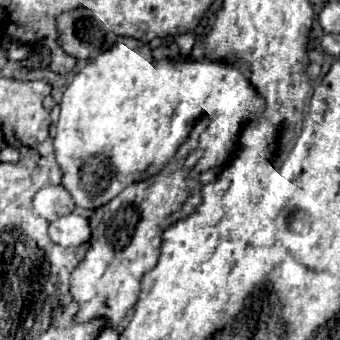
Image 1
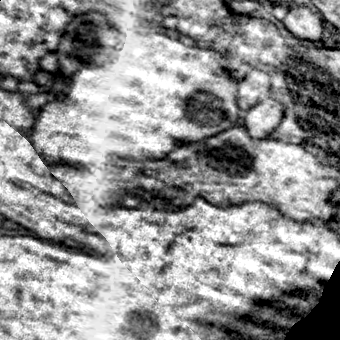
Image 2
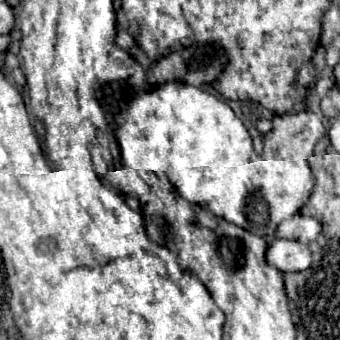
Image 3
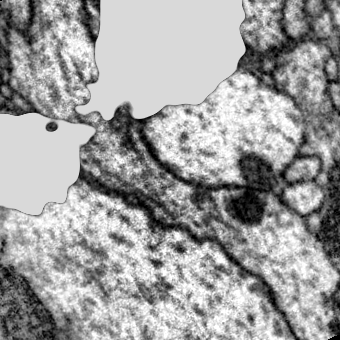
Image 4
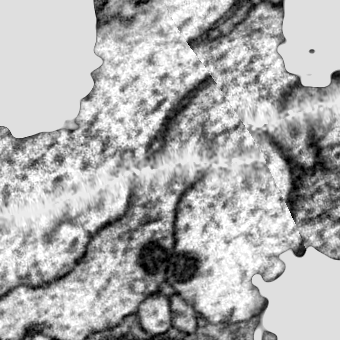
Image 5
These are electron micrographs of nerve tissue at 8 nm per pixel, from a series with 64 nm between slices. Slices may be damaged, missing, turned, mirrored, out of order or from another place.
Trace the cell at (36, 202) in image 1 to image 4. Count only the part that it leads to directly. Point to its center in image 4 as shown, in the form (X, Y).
(304, 169)

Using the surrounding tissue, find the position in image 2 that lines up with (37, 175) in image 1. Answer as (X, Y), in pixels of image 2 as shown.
(234, 62)

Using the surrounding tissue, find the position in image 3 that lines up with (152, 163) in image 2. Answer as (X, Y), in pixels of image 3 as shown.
(177, 193)

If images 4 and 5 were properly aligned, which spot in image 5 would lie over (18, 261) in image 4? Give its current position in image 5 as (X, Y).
(108, 21)

